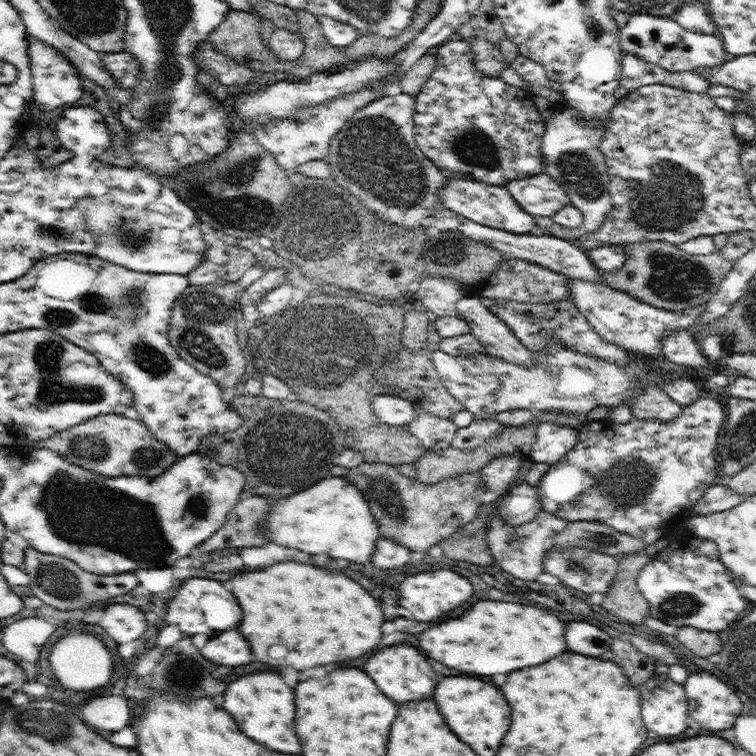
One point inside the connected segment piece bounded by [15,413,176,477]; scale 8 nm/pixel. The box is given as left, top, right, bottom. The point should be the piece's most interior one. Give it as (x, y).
(112, 445)

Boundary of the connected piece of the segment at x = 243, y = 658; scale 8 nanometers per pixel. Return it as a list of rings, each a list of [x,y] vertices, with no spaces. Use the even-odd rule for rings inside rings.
[[[236,630],[218,634],[200,652],[208,660],[212,660],[216,664],[226,664],[226,666],[240,666],[240,664],[248,664],[252,660],[248,640]]]

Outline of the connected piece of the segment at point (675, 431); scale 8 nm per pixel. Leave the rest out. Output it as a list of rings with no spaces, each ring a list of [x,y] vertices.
[[[705,393],[692,404],[682,407],[681,413],[672,420],[633,419],[626,424],[618,424],[614,421],[610,421],[608,417],[601,420],[589,421],[582,419],[576,428],[578,435],[576,444],[558,462],[549,465],[546,474],[536,486],[543,510],[568,521],[598,521],[607,524],[615,528],[618,532],[624,532],[641,538],[645,541],[646,545],[652,544],[666,535],[671,535],[681,529],[685,529],[685,524],[688,517],[691,516],[691,510],[696,504],[696,501],[706,492],[707,488],[719,482],[719,460],[717,459],[715,450],[717,450],[718,435],[721,433],[724,421],[724,408],[722,404],[720,404],[719,398],[709,393]]]

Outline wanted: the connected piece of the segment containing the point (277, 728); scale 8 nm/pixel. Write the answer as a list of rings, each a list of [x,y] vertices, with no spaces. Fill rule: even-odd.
[[[272,672],[246,674],[246,676],[234,680],[226,688],[222,706],[224,706],[224,710],[230,712],[230,716],[234,716],[236,724],[252,740],[256,740],[276,752],[294,752],[294,754],[302,752],[298,736],[296,736],[296,728],[294,728],[294,710],[296,710],[294,692],[284,682],[282,676],[272,674]]]

